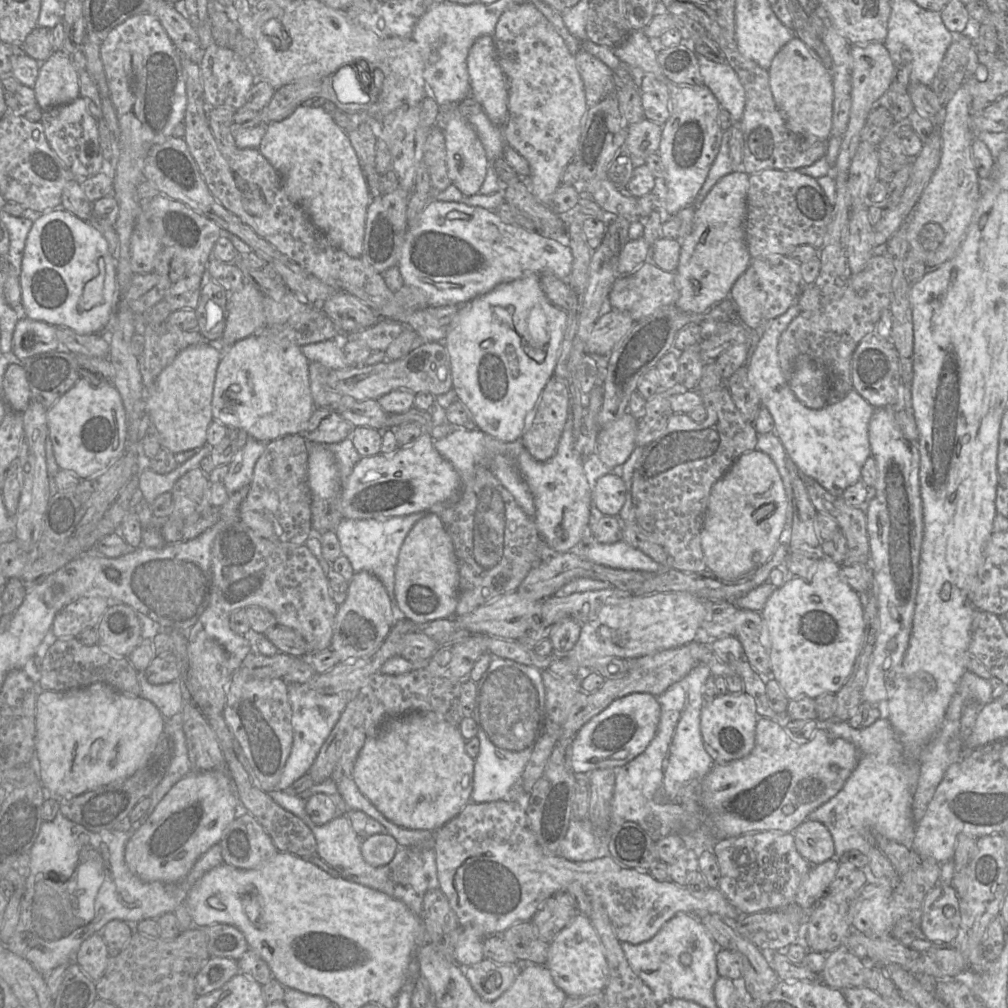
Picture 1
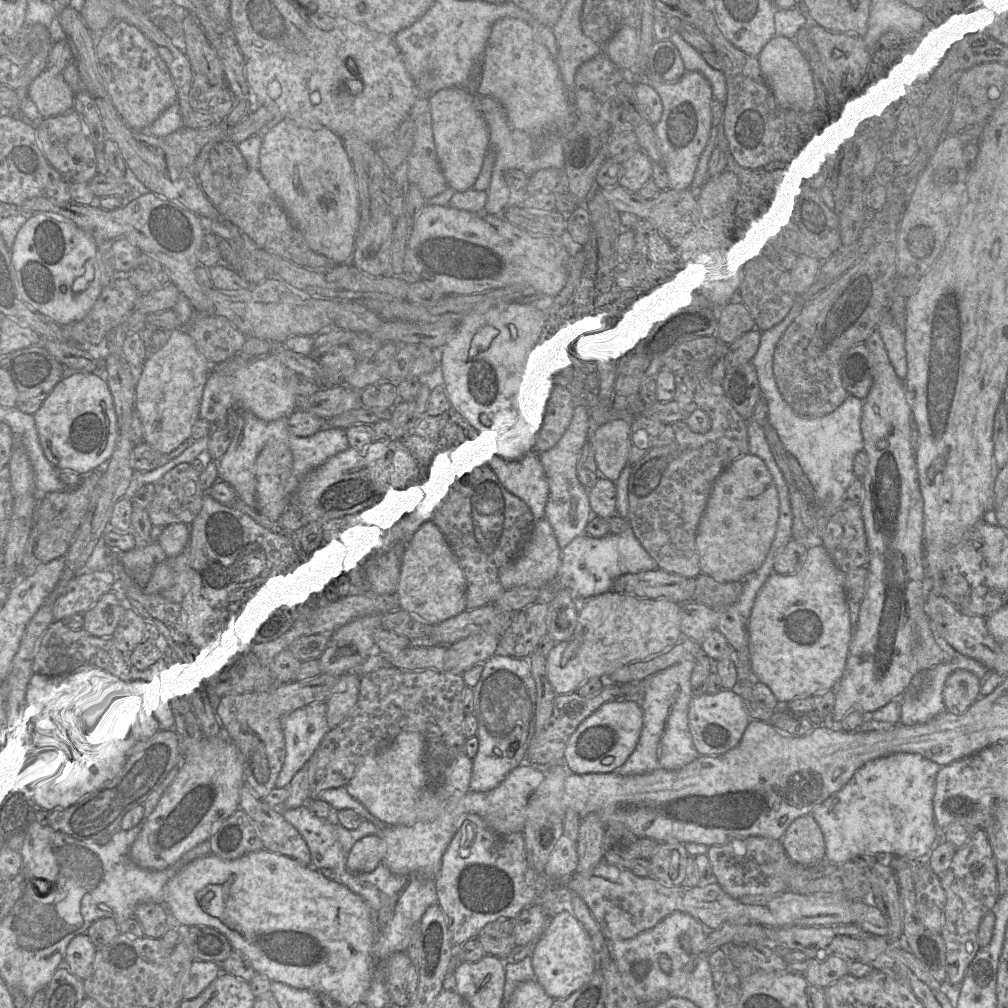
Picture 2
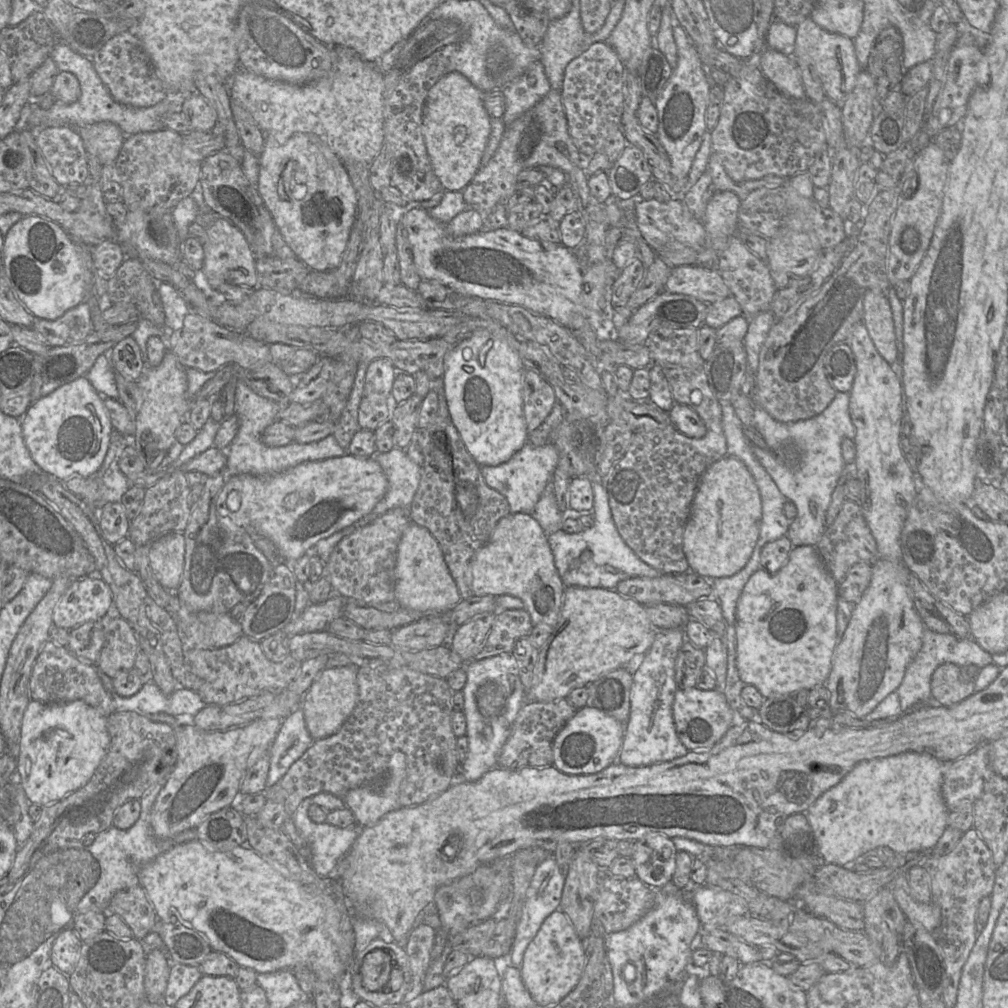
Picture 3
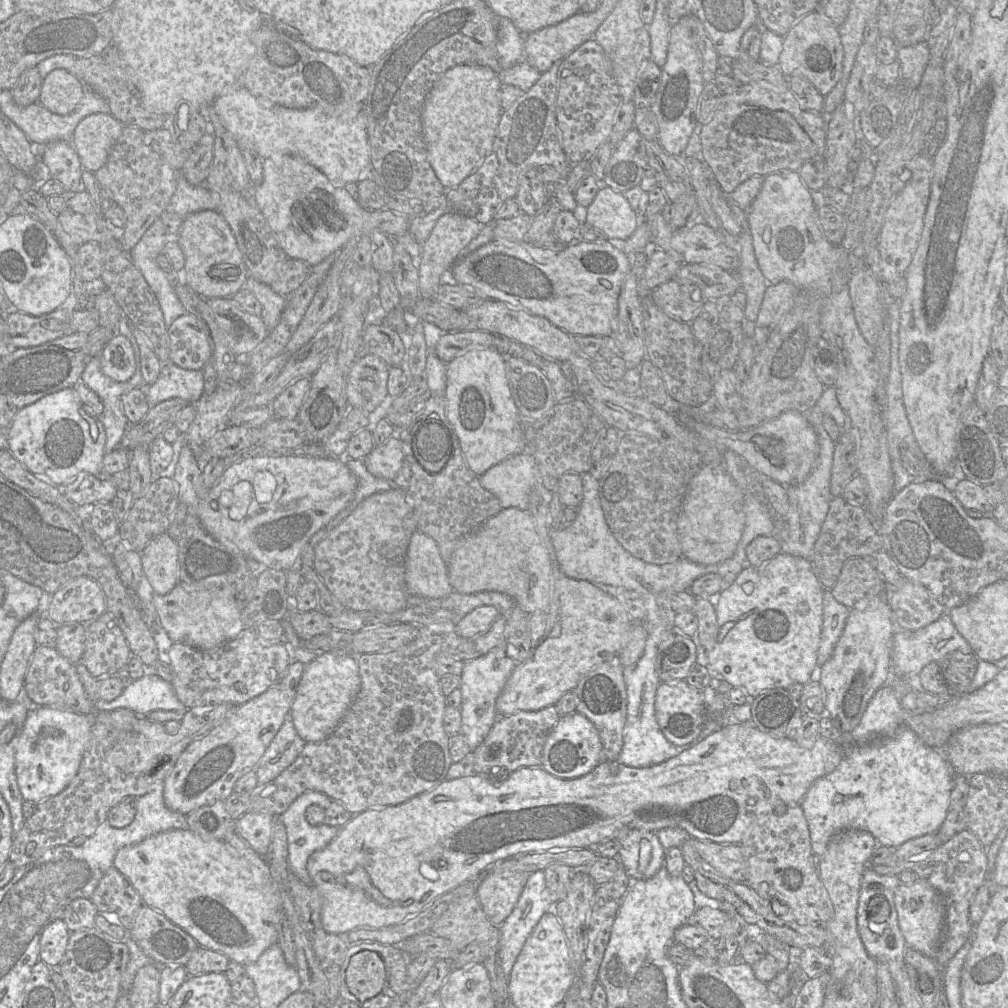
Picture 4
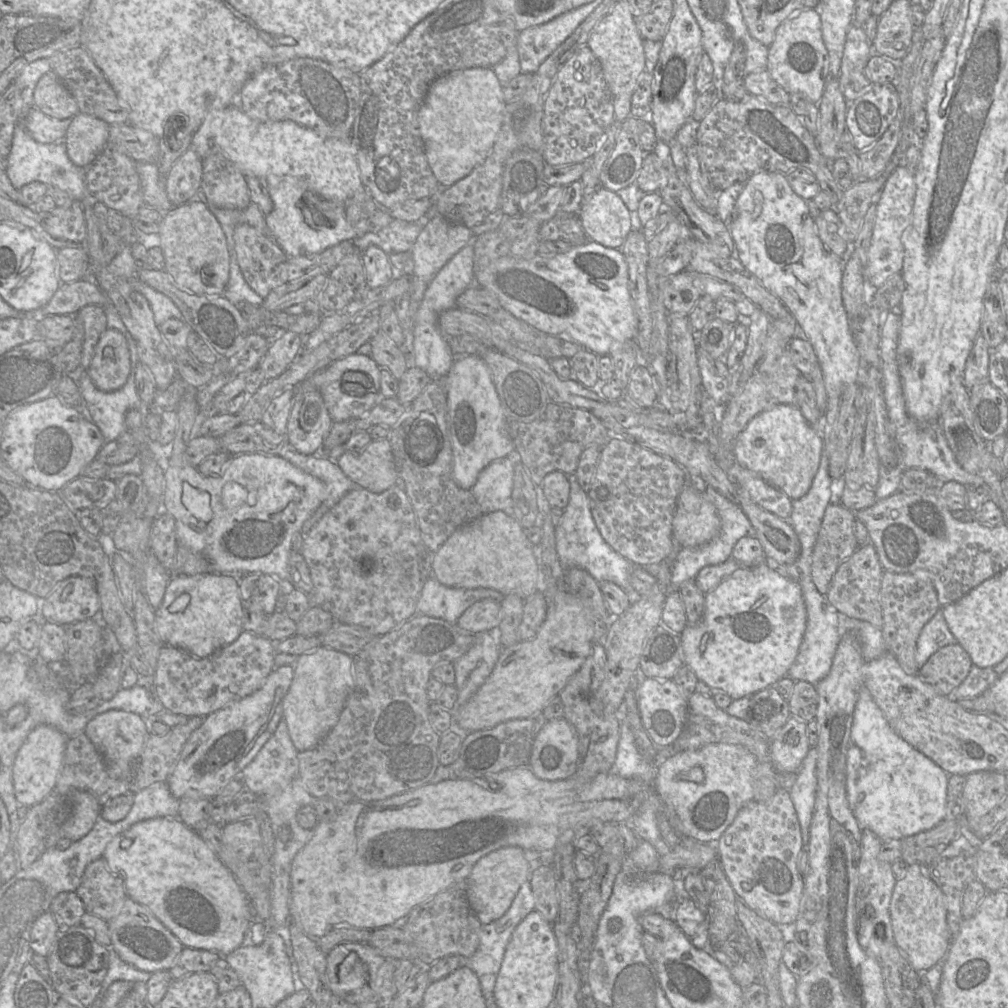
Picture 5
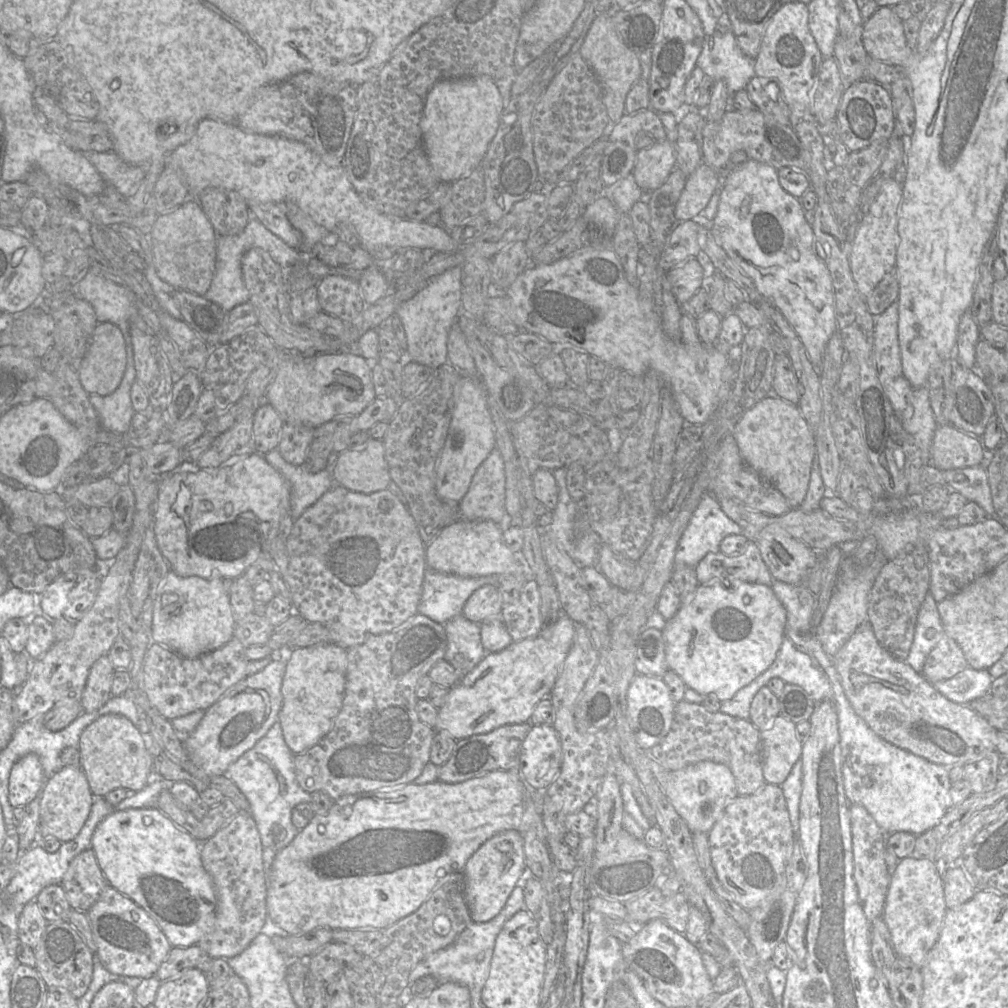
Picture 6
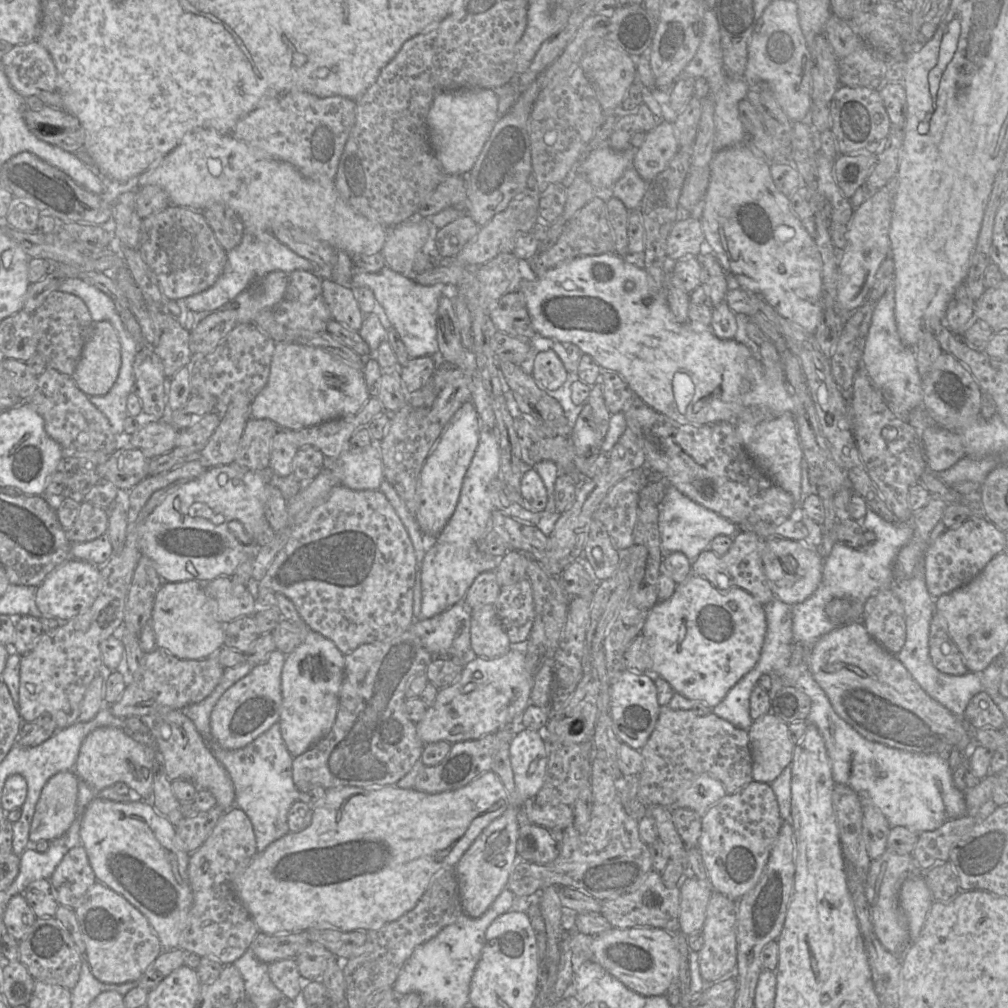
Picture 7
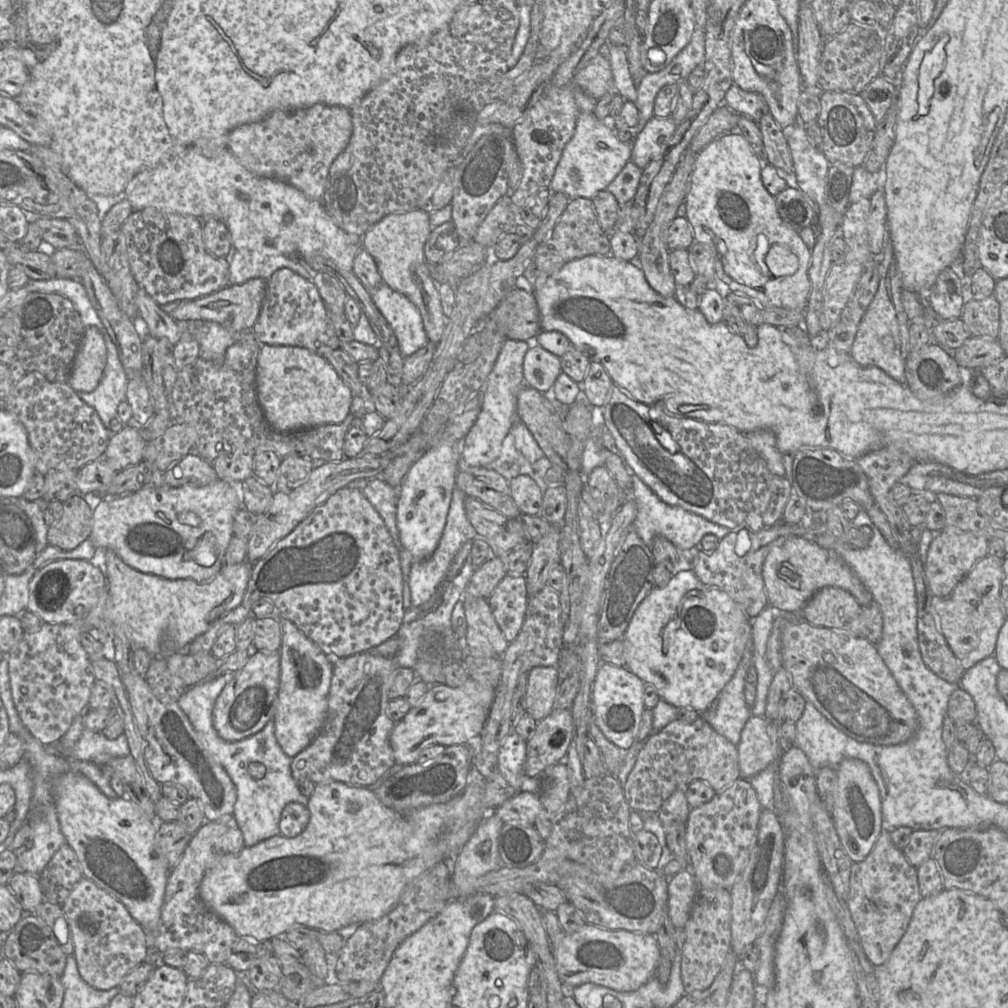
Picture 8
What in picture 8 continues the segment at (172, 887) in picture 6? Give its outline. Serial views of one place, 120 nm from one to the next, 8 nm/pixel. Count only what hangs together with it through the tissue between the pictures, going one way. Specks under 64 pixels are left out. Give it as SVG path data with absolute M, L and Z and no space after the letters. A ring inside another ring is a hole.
M79 773L57 777L51 794L61 832L77 856L83 877L119 900L147 932L156 930L171 870L155 842L158 821L148 818L127 798L105 796Z

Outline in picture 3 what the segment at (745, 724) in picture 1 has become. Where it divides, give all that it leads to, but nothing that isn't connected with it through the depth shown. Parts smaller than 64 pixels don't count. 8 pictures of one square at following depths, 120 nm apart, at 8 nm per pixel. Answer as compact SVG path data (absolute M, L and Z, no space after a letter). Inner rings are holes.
M696 687L677 689L672 711L678 738L689 751L712 748L735 724L735 711L727 703L723 692L715 689L709 691Z

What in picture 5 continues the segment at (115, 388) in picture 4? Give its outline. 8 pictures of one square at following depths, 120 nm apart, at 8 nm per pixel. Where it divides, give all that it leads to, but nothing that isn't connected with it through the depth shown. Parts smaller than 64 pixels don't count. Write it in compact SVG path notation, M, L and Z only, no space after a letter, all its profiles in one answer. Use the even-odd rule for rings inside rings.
M110 302L106 306L102 306L102 307L104 308L104 311L107 317L107 327L114 328L120 331L126 337L128 342L128 347L130 351L131 369L126 383L121 388L115 391L104 392L98 389L93 384L88 374L88 370L84 369L81 366L75 371L71 372L70 374L65 374L65 375L69 375L70 378L72 378L77 382L80 388L82 397L86 402L86 406L89 410L89 413L92 416L92 422L99 427L104 437L104 443L105 443L116 439L119 435L121 435L126 431L125 414L128 410L138 409L143 414L145 411L149 411L149 410L148 410L148 407L143 404L140 397L138 396L136 385L135 385L136 367L139 362L137 348L136 348L136 341L132 337L128 329L126 328L115 306Z

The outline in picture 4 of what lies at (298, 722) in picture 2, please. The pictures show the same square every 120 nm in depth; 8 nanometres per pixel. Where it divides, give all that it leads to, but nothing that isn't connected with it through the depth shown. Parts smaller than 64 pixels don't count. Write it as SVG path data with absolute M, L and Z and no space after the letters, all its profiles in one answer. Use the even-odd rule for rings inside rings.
M290 713L255 768L258 785L278 777L302 752L306 743L298 735Z

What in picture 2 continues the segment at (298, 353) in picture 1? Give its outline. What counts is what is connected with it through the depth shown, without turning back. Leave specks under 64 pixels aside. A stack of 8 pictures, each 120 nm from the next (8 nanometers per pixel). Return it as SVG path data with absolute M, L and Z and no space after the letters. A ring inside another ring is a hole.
M266 355L254 361L245 361L239 356L233 356L213 366L216 369L211 371L202 394L200 419L214 423L226 416L232 407L249 410L264 421L288 418L297 410L295 388L299 375L285 367L275 356Z

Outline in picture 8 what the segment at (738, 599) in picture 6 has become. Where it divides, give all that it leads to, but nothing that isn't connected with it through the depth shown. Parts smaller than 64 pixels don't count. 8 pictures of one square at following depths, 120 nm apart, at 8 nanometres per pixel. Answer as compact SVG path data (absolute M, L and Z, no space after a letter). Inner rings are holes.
M692 571L678 572L673 575L664 588L654 587L635 610L627 630L621 639L625 657L625 667L639 677L644 683L652 684L656 688L661 699L671 705L677 708L686 707L697 712L705 712L736 672L742 659L746 644L750 639L750 633L751 619L728 594L719 589L703 585Z

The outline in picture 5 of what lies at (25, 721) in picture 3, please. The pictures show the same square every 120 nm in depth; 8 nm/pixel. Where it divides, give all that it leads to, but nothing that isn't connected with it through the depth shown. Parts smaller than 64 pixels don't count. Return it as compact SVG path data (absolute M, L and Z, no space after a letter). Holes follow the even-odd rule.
M48 726L36 727L19 749L13 766L14 793L19 805L31 807L41 802L55 788L70 738Z

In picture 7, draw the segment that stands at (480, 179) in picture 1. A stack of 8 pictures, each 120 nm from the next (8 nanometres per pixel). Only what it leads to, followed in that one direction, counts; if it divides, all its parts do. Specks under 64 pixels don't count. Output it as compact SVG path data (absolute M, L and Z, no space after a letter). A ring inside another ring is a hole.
M464 88L438 93L426 116L427 133L433 153L447 175L464 176L474 166L499 119L497 90Z

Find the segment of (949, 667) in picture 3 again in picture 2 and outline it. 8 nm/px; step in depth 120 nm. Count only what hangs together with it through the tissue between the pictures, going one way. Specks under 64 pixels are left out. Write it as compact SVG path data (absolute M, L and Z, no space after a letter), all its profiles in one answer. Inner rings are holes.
M958 669L945 682L943 701L948 712L964 713L981 695L981 680L973 672Z

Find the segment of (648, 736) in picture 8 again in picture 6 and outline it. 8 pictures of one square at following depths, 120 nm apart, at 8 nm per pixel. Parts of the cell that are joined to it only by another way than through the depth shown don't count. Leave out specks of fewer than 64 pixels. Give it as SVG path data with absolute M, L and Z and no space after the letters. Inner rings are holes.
M682 700L675 705L673 721L668 734L659 744L649 749L649 756L669 771L680 770L701 761L724 764L734 776L738 795L750 795L767 783L763 776L760 732L750 720L736 718L720 711L710 712L701 703Z

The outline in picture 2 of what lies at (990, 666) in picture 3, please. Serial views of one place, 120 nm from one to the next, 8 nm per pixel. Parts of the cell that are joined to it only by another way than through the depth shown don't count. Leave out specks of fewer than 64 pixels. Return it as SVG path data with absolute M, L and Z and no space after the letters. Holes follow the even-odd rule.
M959 654L951 662L938 664L933 668L917 674L899 698L889 701L886 705L872 712L865 722L854 731L866 732L883 730L890 728L897 723L908 726L922 724L945 712L946 708L943 701L943 689L945 682L949 675L958 669L969 670L976 674L978 678L984 679L981 681L981 696L991 694L1001 684L1005 676L991 671L975 659Z

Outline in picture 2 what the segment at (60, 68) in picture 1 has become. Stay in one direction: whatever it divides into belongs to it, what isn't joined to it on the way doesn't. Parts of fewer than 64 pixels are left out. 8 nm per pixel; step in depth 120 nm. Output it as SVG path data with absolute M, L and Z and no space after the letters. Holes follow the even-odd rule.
M45 69L27 88L27 96L38 107L44 118L65 114L72 110L75 100L74 90L65 82L62 73L52 73Z

